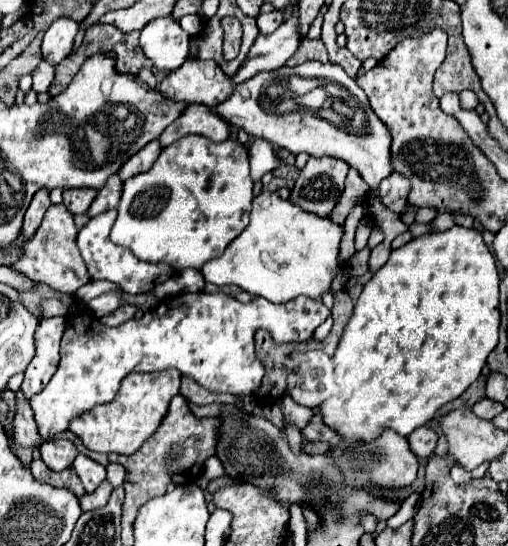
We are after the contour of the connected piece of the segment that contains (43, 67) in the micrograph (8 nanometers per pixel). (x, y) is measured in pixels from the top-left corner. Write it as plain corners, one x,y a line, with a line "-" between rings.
41,61
41,65
33,71
33,91
35,93
45,93
53,81
53,75
55,75
55,67
47,61

